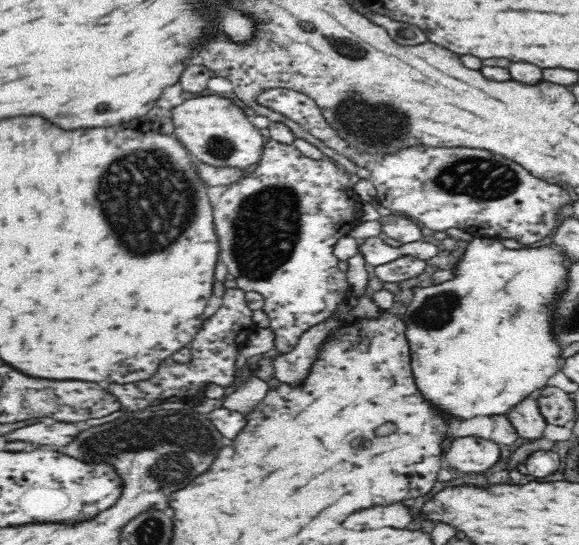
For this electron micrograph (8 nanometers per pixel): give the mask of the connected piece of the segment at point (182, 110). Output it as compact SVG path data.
M205 95L186 99L182 104L171 109L171 117L174 124L176 138L188 149L193 158L208 163L209 165L224 165L225 167L237 167L246 170L255 165L262 157L264 148L263 137L259 128L253 126L242 108L239 108L232 100L221 95Z

